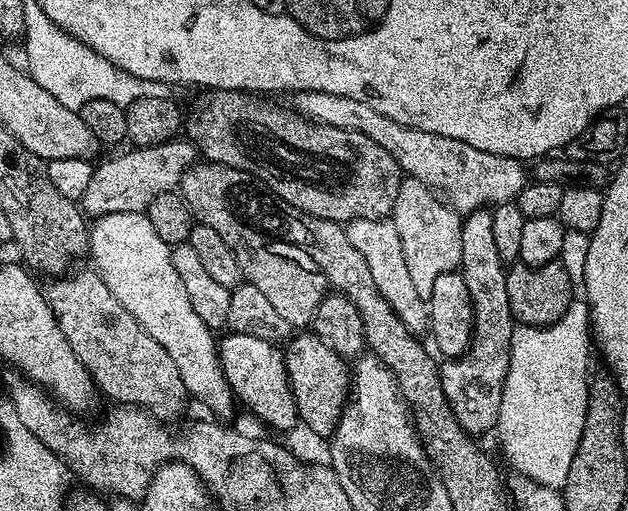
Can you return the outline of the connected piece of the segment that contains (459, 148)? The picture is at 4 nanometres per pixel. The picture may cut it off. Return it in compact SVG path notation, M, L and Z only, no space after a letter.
M299 90L293 98L294 113L302 115L308 122L344 128L348 132L364 132L368 140L380 144L380 148L384 148L384 152L396 160L403 175L420 180L463 216L471 214L473 210L515 201L519 192L526 187L528 174L522 171L523 163L519 159L480 152L480 148L472 148L472 144L464 144L464 140L452 140L452 136L408 128L384 116L384 112L376 112L376 108L360 104L360 100L352 100L348 96Z

